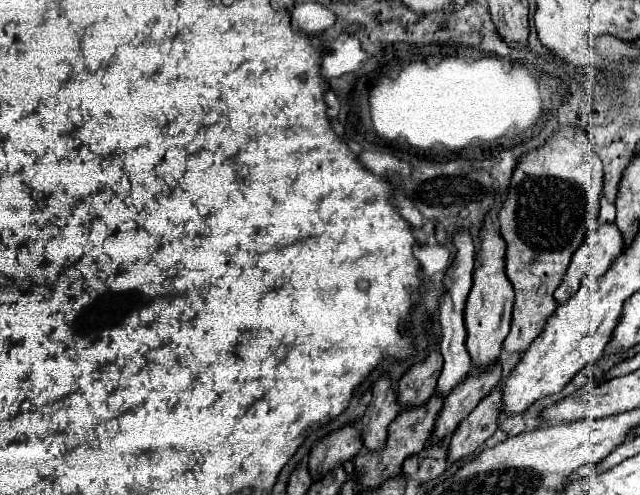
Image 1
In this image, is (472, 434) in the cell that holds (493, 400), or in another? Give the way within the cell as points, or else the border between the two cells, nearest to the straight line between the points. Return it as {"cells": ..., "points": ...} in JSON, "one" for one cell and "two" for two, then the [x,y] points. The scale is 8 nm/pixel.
{"cells":"one","points":[[479,415]]}

